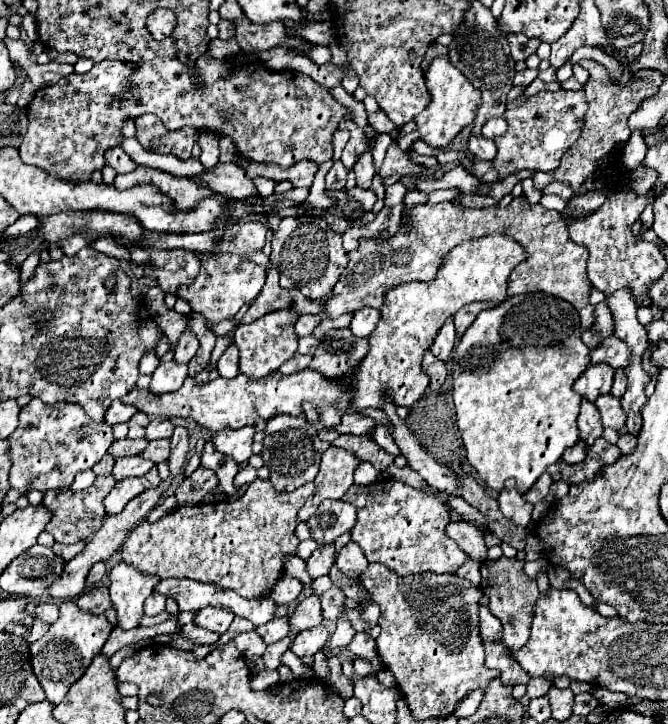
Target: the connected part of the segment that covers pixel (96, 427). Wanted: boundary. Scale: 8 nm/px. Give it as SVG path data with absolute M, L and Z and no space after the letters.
M32 398L18 416L18 428L8 438L8 454L12 460L10 488L20 494L30 490L68 488L74 476L82 470L90 470L114 442L112 426L106 422L92 422L78 404L44 404L40 398Z

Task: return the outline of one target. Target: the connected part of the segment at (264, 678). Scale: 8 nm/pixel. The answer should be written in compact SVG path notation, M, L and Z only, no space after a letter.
M264 668L250 678L250 688L256 690L256 692L258 690L268 690L270 686L276 686L276 682L278 682L278 672Z

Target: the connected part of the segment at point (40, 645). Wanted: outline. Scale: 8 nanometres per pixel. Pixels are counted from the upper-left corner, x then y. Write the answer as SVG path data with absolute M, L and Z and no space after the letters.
M64 600L60 604L60 618L56 624L50 626L50 630L32 644L32 668L36 672L38 682L42 684L46 692L46 700L52 704L60 704L62 698L68 692L68 686L72 686L84 670L90 666L92 658L100 654L104 642L108 640L112 626L106 620L104 614L90 614L82 612L72 600Z

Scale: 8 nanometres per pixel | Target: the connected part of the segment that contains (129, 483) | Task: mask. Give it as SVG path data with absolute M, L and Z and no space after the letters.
M154 466L150 472L146 472L144 476L128 478L128 480L118 482L118 484L110 490L108 498L104 498L106 512L108 512L108 514L118 514L132 498L136 498L136 496L142 494L144 490L150 490L150 488L154 488L154 486L160 486L160 482L162 482L162 478L158 476L156 466Z

